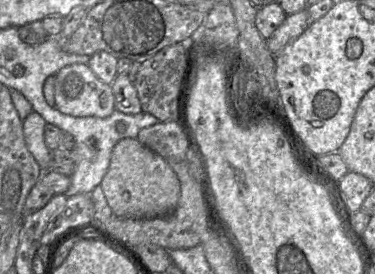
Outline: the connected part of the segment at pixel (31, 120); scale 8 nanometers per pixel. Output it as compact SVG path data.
M32 111L23 121L26 146L44 172L49 171L49 163L53 159L44 140L45 125L44 118L35 111Z

